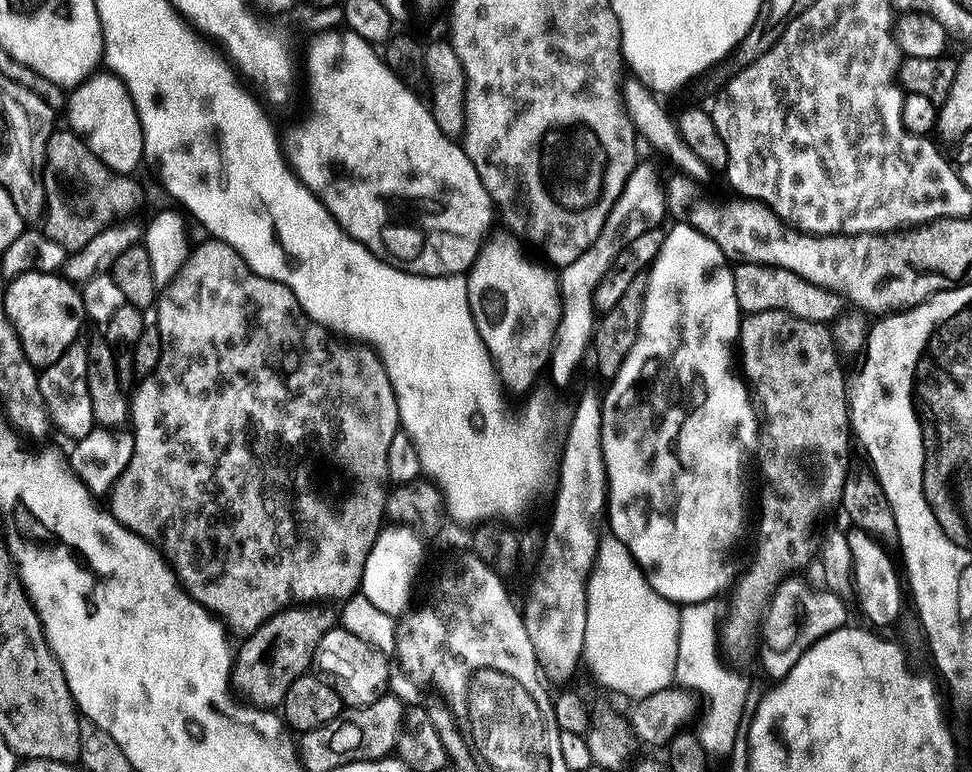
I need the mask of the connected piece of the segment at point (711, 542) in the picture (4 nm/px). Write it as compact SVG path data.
M687 222L676 224L664 237L664 245L662 250L652 261L650 271L648 272L648 293L644 299L644 313L642 314L642 322L638 330L638 338L634 342L634 346L630 350L630 354L626 358L626 362L622 362L622 366L618 370L618 374L607 385L608 393L602 396L602 403L600 406L600 413L602 414L602 426L600 427L600 445L602 446L602 454L604 455L604 470L605 473L610 474L610 488L612 484L612 493L608 496L608 524L612 527L611 535L615 539L621 540L628 552L635 560L636 565L644 571L644 577L650 582L650 586L654 586L654 590L658 594L662 594L666 599L671 600L677 606L687 606L690 604L703 604L713 599L712 595L715 594L719 588L727 589L730 584L730 576L728 580L728 568L724 563L728 560L728 551L736 544L736 539L740 536L740 527L744 524L744 463L747 462L748 456L750 460L750 453L757 447L758 444L758 416L754 411L754 405L750 399L749 389L746 387L745 381L739 375L736 376L732 373L732 364L728 361L728 347L737 343L740 334L740 322L742 313L738 306L738 298L734 294L734 278L732 277L732 268L729 267L730 261L725 256L723 250L719 248L714 242L710 242L710 238L706 238L700 231L693 228Z

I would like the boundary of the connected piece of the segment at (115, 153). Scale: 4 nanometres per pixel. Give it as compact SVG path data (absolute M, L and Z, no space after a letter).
M115 74L81 79L66 96L67 127L86 142L86 146L110 170L135 173L144 155L144 131L140 116L124 81Z

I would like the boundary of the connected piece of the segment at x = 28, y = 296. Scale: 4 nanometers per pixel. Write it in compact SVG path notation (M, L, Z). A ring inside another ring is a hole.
M27 272L11 277L7 284L2 310L32 367L37 370L49 368L66 354L71 344L77 343L80 323L85 323L80 288L54 272Z

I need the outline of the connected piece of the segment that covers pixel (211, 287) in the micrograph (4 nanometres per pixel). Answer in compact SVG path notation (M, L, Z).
M208 238L205 244L200 244L191 249L189 254L183 260L183 264L172 273L172 277L163 285L162 291L159 293L158 299L154 305L154 310L158 314L158 330L162 334L162 354L158 358L155 368L143 377L144 380L140 385L135 385L136 393L130 396L130 431L134 438L134 446L130 454L130 462L120 471L120 475L112 481L110 487L110 495L107 497L106 504L112 513L112 517L121 524L122 527L130 529L134 534L138 534L142 539L147 540L165 560L168 561L168 567L176 574L176 579L186 589L189 596L196 603L208 609L213 616L219 618L229 629L232 628L236 632L244 632L243 634L251 634L256 628L261 628L265 622L278 612L284 611L285 608L293 606L312 606L317 602L332 602L328 600L343 601L345 598L353 595L359 589L360 579L364 573L366 566L366 558L370 554L370 550L376 541L376 535L380 533L382 521L386 516L386 450L390 450L390 442L394 438L394 434L401 431L400 427L400 411L398 410L398 402L396 395L392 389L390 378L386 374L384 364L381 363L379 357L372 354L364 356L359 360L344 343L341 342L328 329L321 326L316 320L311 320L302 310L302 306L298 302L298 298L294 298L294 294L285 284L277 280L266 278L262 274L255 272L247 262L245 262L240 253L233 250L229 244L224 243L219 238Z

